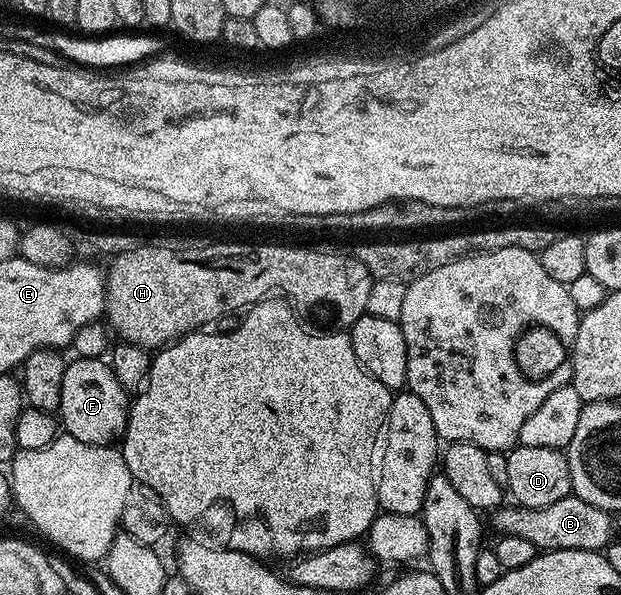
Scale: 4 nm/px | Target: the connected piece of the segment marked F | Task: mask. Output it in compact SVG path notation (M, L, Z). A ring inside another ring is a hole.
M73 358L65 366L58 419L63 430L78 437L78 441L103 447L115 444L123 436L124 427L128 424L129 406L129 392L124 390L118 377L114 377L111 366L103 358Z

